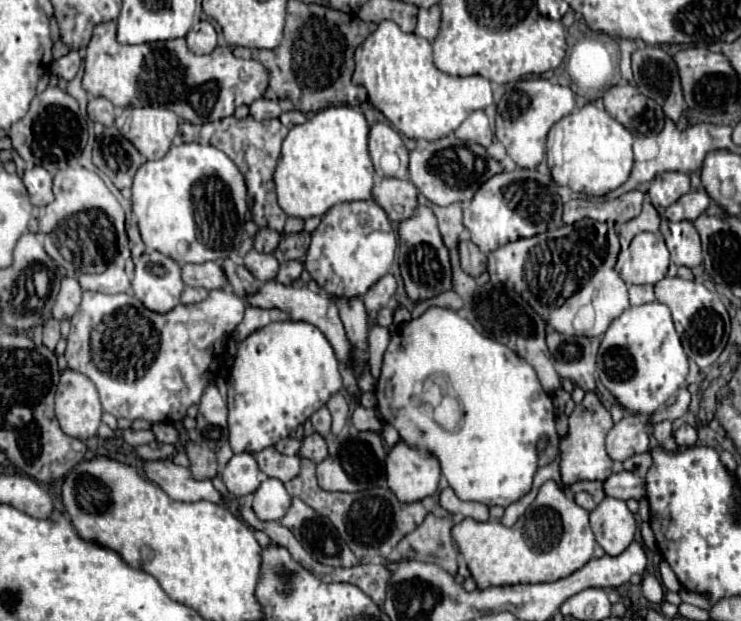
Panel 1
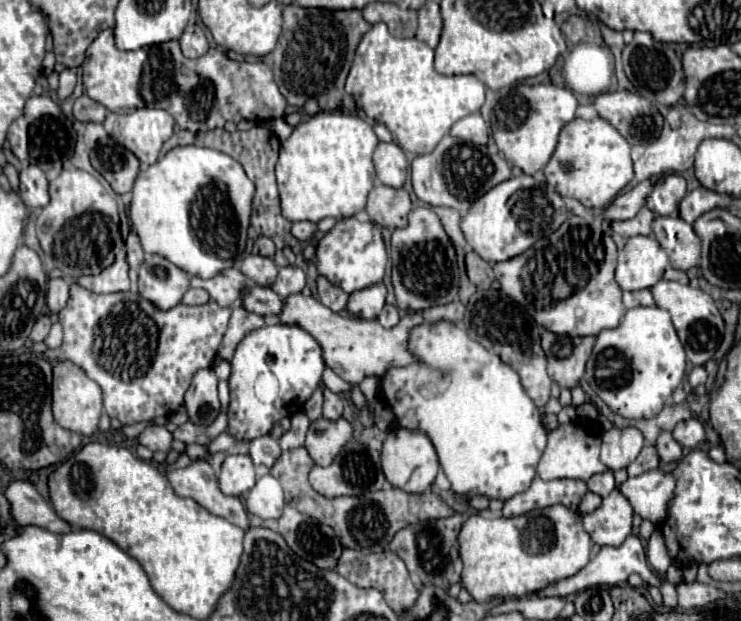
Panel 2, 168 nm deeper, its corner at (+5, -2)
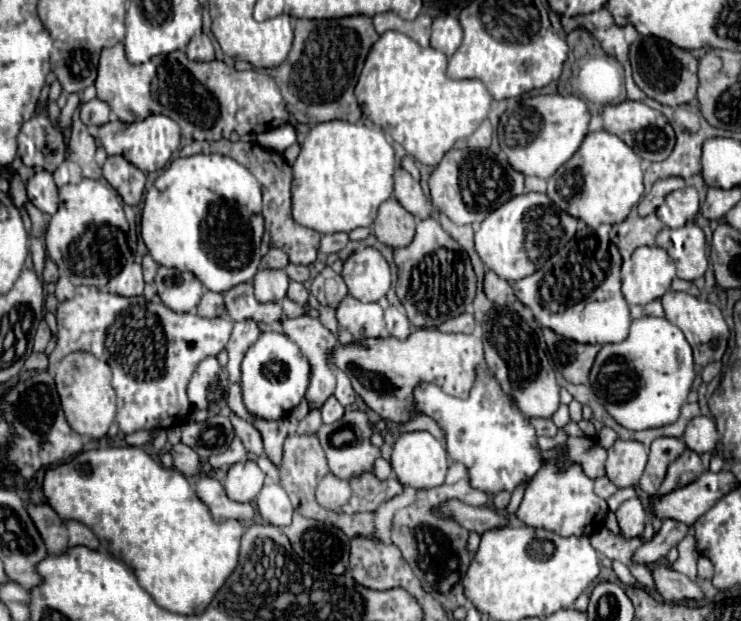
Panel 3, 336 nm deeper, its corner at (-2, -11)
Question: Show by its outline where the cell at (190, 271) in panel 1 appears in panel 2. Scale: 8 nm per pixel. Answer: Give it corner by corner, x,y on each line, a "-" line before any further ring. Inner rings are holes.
225,269
207,281
203,281
199,277
191,277
191,287
201,287
201,289
209,291
211,299
215,303
219,303
221,307
231,307
243,299
245,287
249,287
249,281
241,271

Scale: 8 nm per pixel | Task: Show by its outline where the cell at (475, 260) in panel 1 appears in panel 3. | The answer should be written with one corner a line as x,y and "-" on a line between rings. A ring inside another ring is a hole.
486,270
486,276
484,276
484,292
496,304
506,304
506,302
514,302
516,300
510,284
506,280
498,278
492,270

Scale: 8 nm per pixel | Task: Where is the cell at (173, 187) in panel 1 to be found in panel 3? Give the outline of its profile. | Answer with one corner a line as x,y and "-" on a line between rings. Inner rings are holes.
194,154
188,158
176,158
146,192
140,234
154,258
154,262
192,272
208,290
226,292
236,284
252,280
258,270
262,252
260,240
264,232
262,218
262,194
260,184
248,168
222,154

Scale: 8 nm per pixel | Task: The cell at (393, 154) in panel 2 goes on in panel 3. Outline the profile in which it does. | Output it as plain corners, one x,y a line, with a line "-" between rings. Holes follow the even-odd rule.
396,168
394,198
418,218
428,218
436,214
436,208
430,204
430,200
426,200
420,184
404,168

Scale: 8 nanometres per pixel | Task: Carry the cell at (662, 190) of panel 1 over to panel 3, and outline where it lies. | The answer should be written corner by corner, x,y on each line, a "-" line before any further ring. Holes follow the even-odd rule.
686,186
686,188
670,192
656,214
666,226
680,228
686,224
686,220
694,218
694,214
698,212
698,202
700,200
698,200
696,188

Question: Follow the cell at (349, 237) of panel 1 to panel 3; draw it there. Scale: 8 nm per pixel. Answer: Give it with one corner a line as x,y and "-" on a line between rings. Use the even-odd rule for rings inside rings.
372,248
354,250
342,266
342,278
348,292
360,302
378,302
390,290
390,266
384,256

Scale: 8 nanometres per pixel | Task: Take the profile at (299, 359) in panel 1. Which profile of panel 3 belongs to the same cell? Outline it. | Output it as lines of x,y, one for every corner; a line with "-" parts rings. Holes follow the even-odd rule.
262,332
242,360
242,400
250,416
280,420
288,416
306,396
312,366
302,350
282,332

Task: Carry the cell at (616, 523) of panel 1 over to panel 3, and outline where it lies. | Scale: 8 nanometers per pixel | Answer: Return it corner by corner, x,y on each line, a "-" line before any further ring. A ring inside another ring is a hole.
630,498
622,502
620,508
616,510
620,534
624,538
638,538
644,530
644,514
646,510
638,498

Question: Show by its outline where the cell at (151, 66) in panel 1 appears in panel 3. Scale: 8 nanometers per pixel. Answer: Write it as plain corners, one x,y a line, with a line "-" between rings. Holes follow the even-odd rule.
118,42
112,48
104,48
100,56
98,76
96,76
96,90
98,90
98,98
104,100
122,122
136,122
150,114
172,116
172,120
180,124
182,136
190,140
214,142
220,138
228,138
236,130
240,132
240,136
250,134
250,132
258,134
258,132
278,128
286,124
290,118
286,104
282,100
282,94
278,94
278,84
272,76
256,72
256,70
238,72
234,70
234,66
228,66
226,62
220,62
220,60
192,62
180,50
166,54
166,56
156,56
148,60
146,64
130,64
124,56
122,42

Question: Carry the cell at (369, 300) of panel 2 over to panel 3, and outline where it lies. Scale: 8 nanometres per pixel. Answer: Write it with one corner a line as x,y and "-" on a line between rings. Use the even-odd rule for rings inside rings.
346,296
336,310
336,318
342,328
352,332
354,340
362,340
364,336
388,336
384,306
380,302
364,304
352,296

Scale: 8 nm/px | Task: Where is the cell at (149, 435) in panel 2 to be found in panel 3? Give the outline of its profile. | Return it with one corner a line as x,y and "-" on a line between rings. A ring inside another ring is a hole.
176,444
170,450
172,460
174,460
174,468
178,472
182,472
184,476
196,476
200,472
200,462
196,452
192,452
192,448
188,448
186,444

